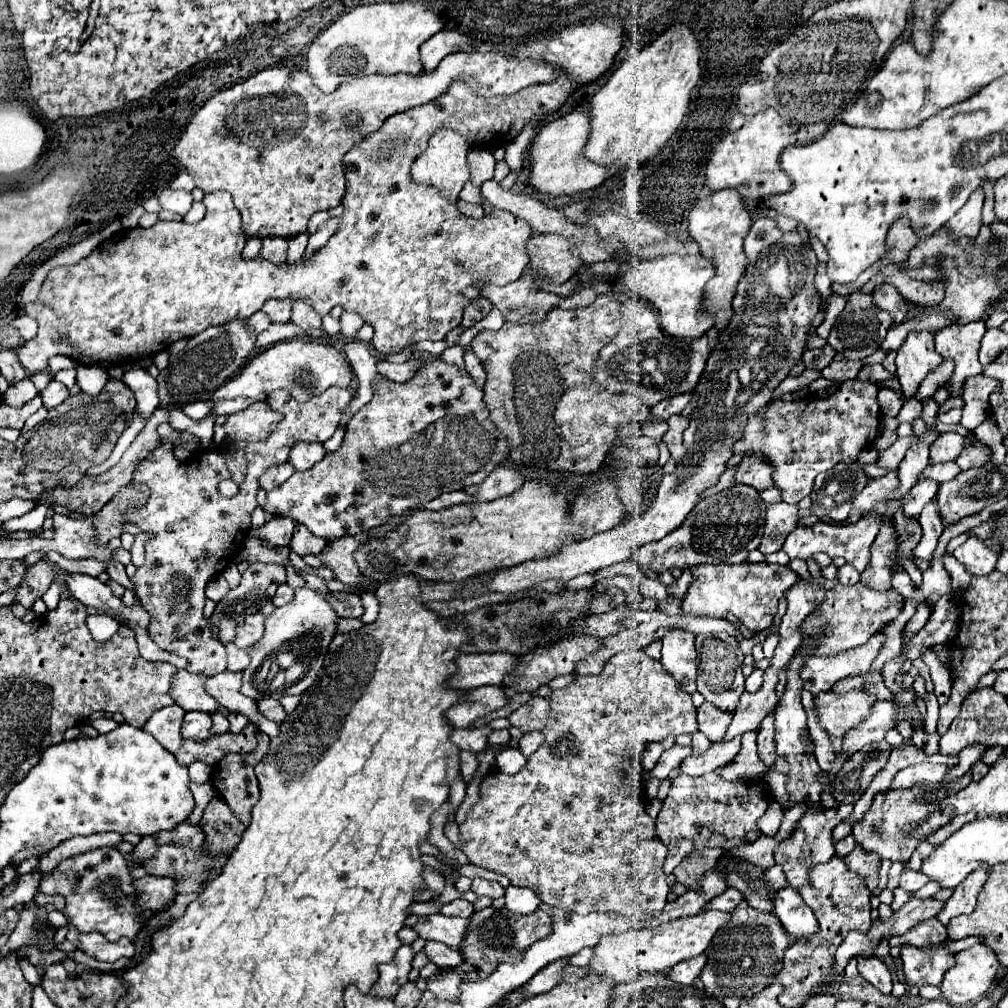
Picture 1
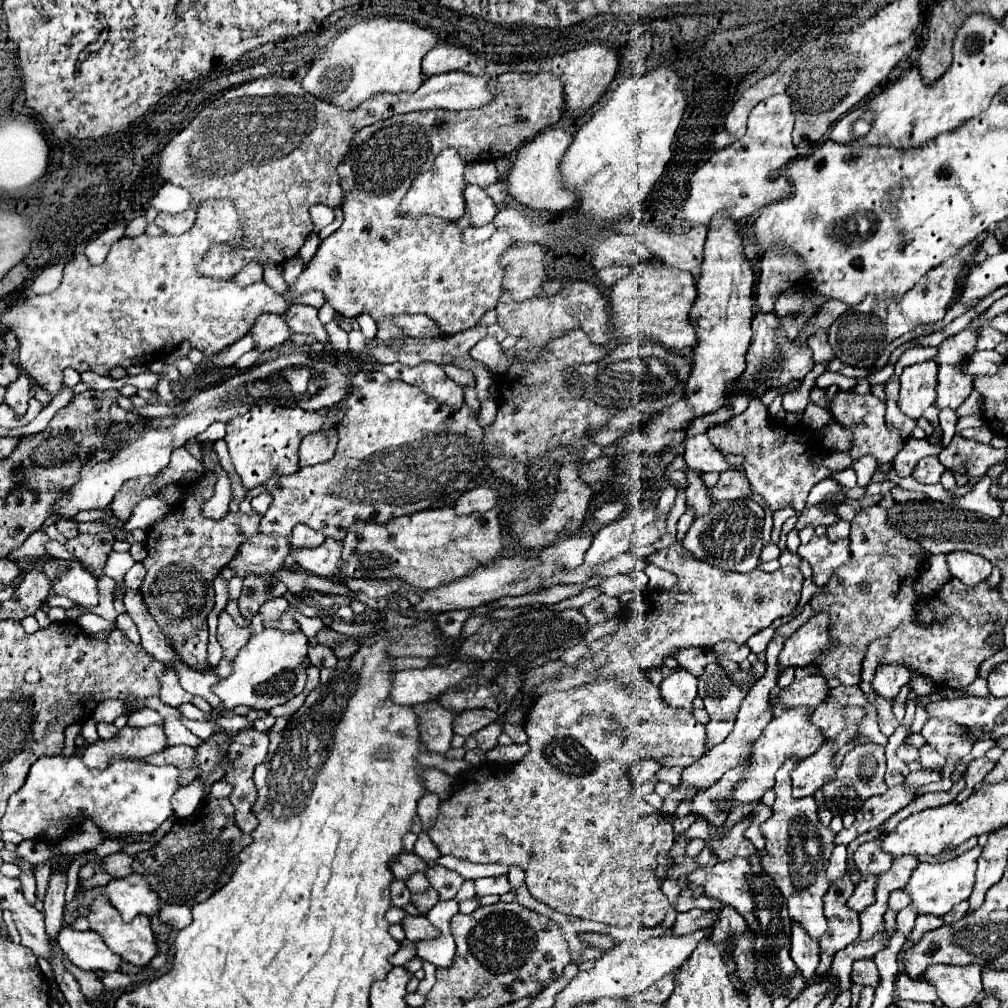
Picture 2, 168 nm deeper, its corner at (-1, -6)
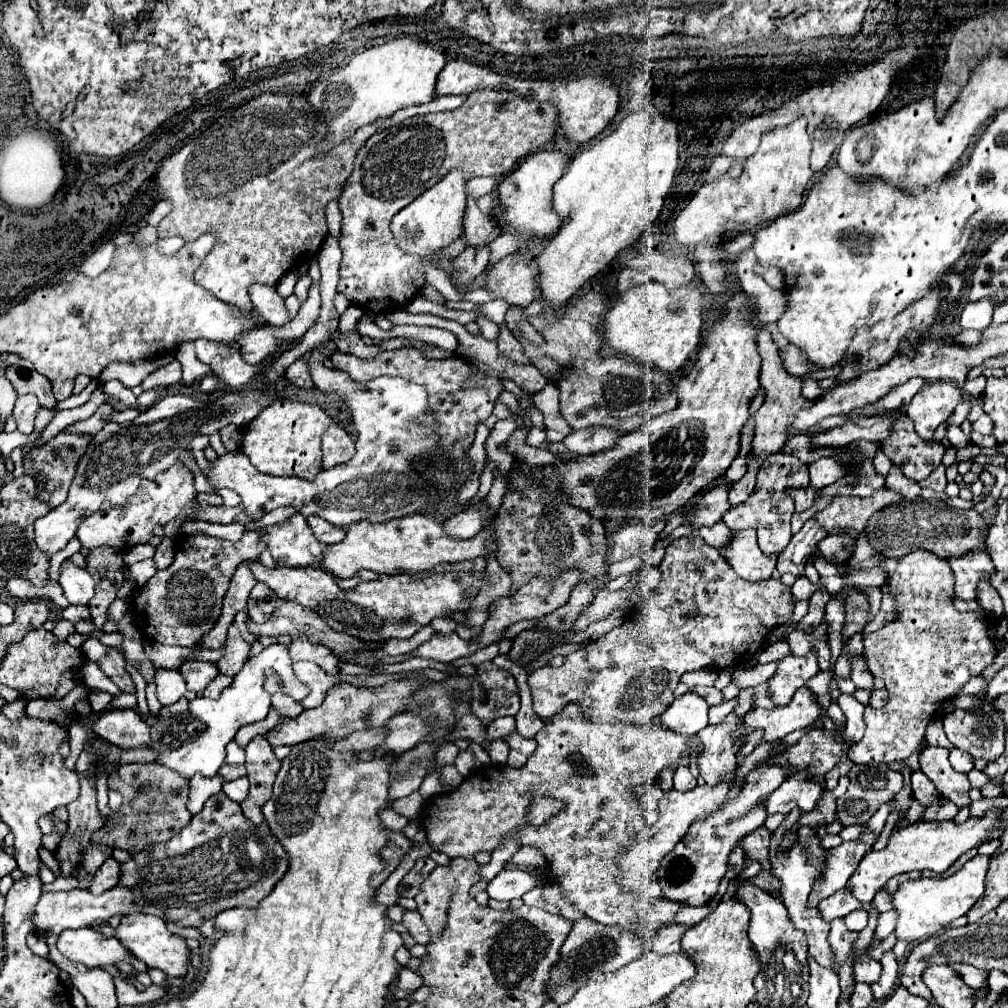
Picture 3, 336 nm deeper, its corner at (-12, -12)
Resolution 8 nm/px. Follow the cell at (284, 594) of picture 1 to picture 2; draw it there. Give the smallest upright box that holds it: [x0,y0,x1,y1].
[260,597,298,631]

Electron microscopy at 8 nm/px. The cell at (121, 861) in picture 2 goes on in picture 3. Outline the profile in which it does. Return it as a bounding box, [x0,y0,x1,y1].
[87,857,121,893]

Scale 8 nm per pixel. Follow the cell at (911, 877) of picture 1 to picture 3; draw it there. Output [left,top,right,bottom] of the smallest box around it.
[873,909,897,939]

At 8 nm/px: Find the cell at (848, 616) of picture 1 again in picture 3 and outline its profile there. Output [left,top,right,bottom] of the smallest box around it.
[767,651,819,707]

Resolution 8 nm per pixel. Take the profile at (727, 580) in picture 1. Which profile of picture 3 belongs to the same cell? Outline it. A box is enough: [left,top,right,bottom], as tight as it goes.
[527,531,795,725]

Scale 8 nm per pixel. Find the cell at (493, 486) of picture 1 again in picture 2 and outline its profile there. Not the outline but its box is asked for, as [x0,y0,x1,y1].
[456,487,498,515]

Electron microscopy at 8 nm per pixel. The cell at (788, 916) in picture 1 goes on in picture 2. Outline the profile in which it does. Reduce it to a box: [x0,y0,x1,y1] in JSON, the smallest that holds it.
[790,921,820,983]

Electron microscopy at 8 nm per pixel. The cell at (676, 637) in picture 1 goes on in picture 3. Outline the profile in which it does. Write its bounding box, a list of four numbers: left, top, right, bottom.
[661,691,709,735]

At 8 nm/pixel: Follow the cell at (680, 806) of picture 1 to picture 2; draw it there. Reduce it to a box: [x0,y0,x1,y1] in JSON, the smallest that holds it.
[708,815,754,861]

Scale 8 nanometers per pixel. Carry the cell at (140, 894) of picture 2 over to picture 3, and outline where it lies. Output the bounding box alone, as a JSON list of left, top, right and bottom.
[33,887,141,933]

